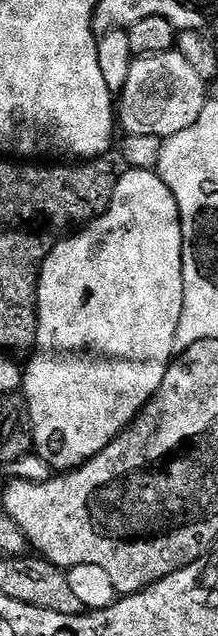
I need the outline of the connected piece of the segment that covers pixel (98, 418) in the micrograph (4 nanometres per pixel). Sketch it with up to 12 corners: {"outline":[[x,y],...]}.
{"outline":[[128,169],[40,270],[22,371],[63,473],[152,400],[184,304],[182,225]]}

